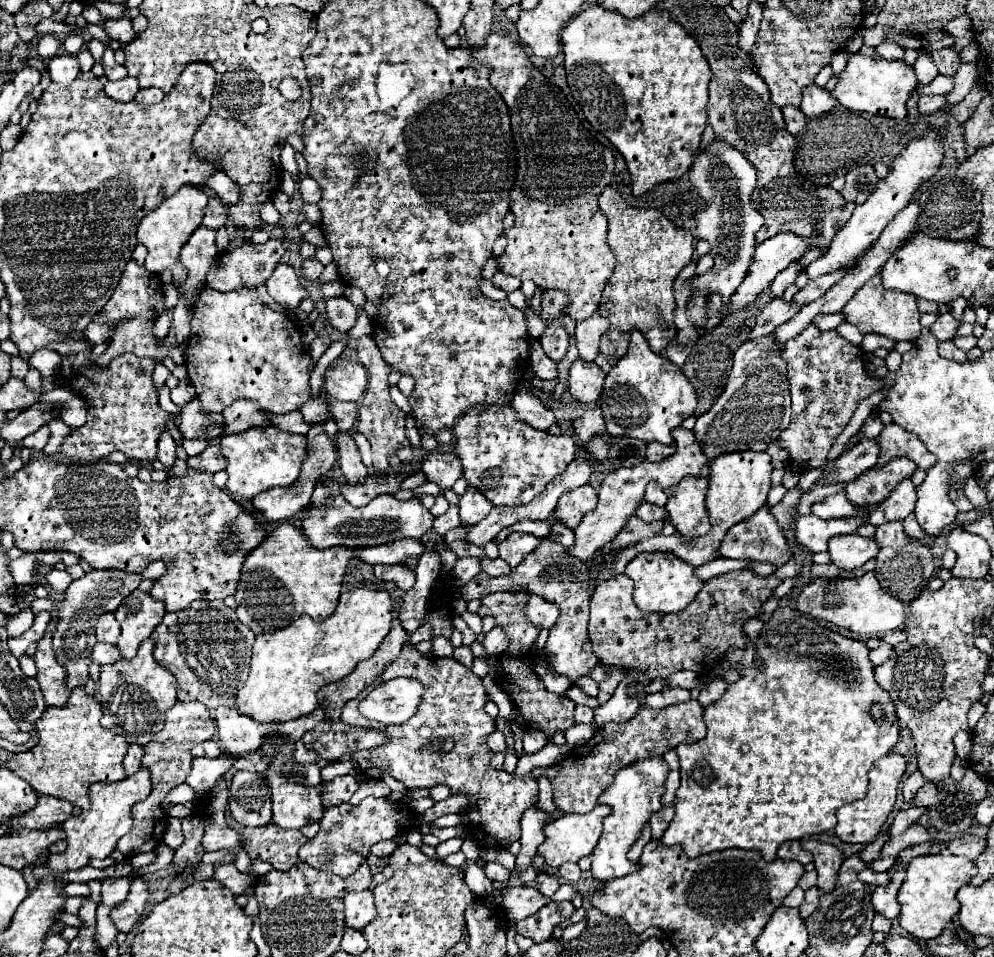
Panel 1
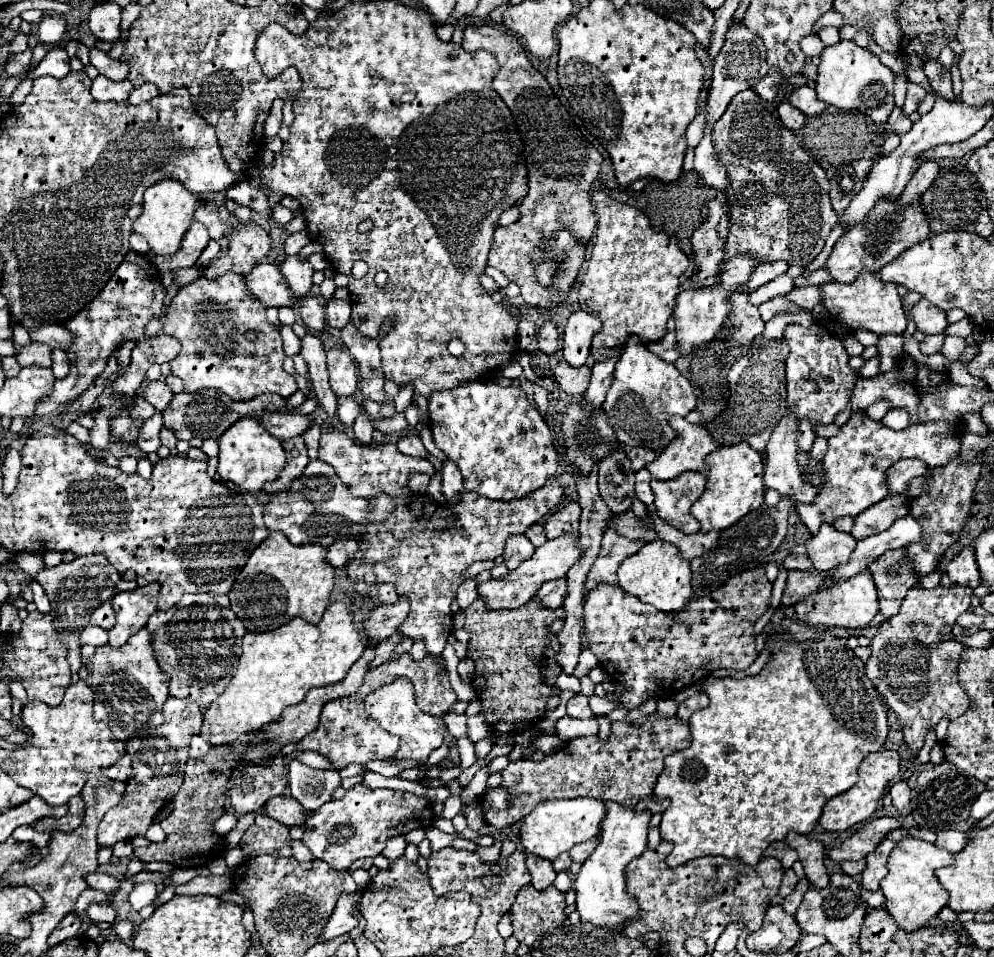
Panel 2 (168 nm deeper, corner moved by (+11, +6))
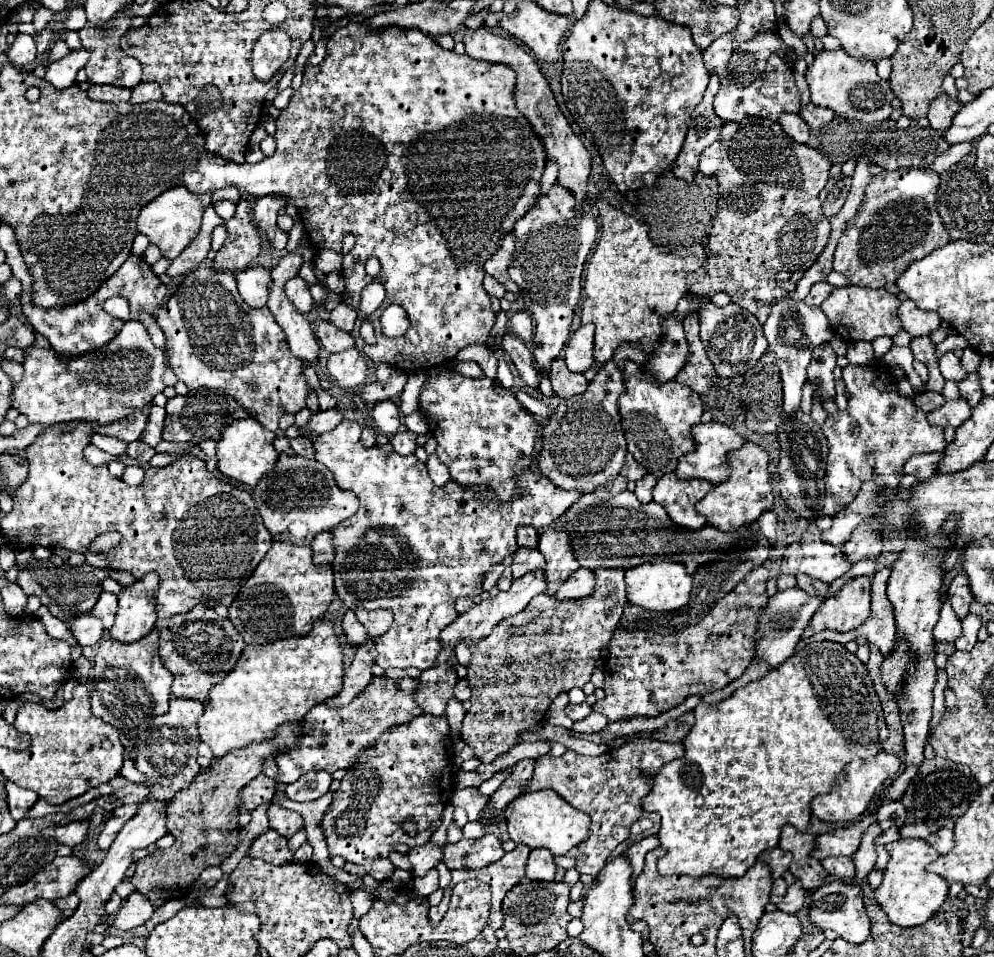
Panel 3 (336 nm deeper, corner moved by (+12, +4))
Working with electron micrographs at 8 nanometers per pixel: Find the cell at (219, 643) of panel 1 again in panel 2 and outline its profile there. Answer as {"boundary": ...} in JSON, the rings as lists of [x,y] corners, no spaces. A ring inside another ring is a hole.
{"boundary":[[[184,595],[172,609],[156,611],[148,619],[146,629],[154,637],[160,669],[170,675],[172,697],[188,697],[206,707],[228,687],[238,665],[238,657],[230,649],[242,641],[246,629],[228,607],[216,605],[212,595]]]}

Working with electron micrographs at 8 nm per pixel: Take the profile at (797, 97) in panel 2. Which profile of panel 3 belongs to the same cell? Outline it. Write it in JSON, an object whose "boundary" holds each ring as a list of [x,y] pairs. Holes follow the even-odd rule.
{"boundary":[[[813,103],[805,105],[799,115],[805,119],[805,123],[811,127],[811,129],[821,129],[825,127],[829,121],[833,121],[835,113],[831,109],[825,109],[825,107],[815,107]]]}

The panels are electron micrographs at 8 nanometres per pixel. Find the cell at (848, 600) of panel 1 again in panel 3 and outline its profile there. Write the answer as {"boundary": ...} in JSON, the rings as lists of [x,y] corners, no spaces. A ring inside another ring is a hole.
{"boundary":[[[855,577],[847,581],[843,589],[835,597],[829,597],[819,611],[813,615],[809,629],[815,631],[831,629],[831,631],[851,631],[867,621],[871,605],[871,579]]]}

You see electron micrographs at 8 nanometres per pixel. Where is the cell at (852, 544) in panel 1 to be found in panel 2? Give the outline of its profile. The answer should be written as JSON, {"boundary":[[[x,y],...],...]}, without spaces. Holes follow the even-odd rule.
{"boundary":[[[824,523],[820,531],[806,541],[806,555],[818,571],[830,571],[850,559],[856,539],[850,533],[840,533],[832,525]]]}

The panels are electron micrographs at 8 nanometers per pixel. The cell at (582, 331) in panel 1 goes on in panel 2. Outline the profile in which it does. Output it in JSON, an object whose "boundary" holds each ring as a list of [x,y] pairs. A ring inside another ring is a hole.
{"boundary":[[[576,311],[570,315],[564,327],[564,359],[570,367],[582,367],[590,355],[590,343],[594,333],[600,331],[600,319],[588,315],[586,311]]]}

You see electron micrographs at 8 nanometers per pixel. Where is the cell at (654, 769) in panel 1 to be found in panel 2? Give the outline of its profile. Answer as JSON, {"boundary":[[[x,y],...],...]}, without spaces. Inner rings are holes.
{"boundary":[[[608,805],[606,807],[606,819],[602,821],[602,839],[596,847],[596,853],[588,861],[582,863],[580,873],[576,875],[574,889],[576,889],[576,909],[580,913],[580,919],[586,923],[592,923],[596,927],[608,927],[622,935],[624,925],[628,921],[634,921],[640,915],[640,907],[626,891],[626,865],[640,857],[640,853],[646,851],[646,839],[648,839],[648,821],[650,813],[636,813],[634,809],[624,809],[622,805]]]}

